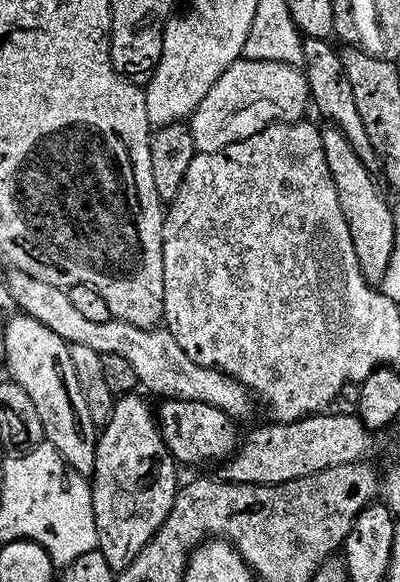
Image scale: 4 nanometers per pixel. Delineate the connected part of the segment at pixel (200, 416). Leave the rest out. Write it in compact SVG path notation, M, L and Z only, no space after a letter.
M165 400L162 405L161 412L159 408L161 437L178 465L201 464L204 460L228 457L238 447L239 435L233 429L234 421L222 408L207 406L197 400Z

